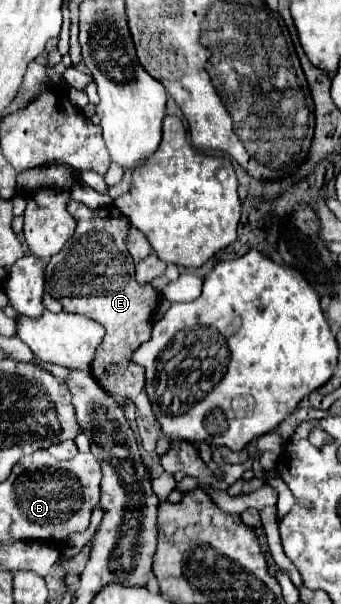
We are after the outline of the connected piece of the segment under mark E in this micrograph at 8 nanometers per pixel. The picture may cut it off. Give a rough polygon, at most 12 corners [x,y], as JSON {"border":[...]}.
{"border":[[69,201],[77,229],[45,291],[107,329],[93,361],[131,403],[131,357],[159,305],[135,281],[131,225],[115,205]]}

